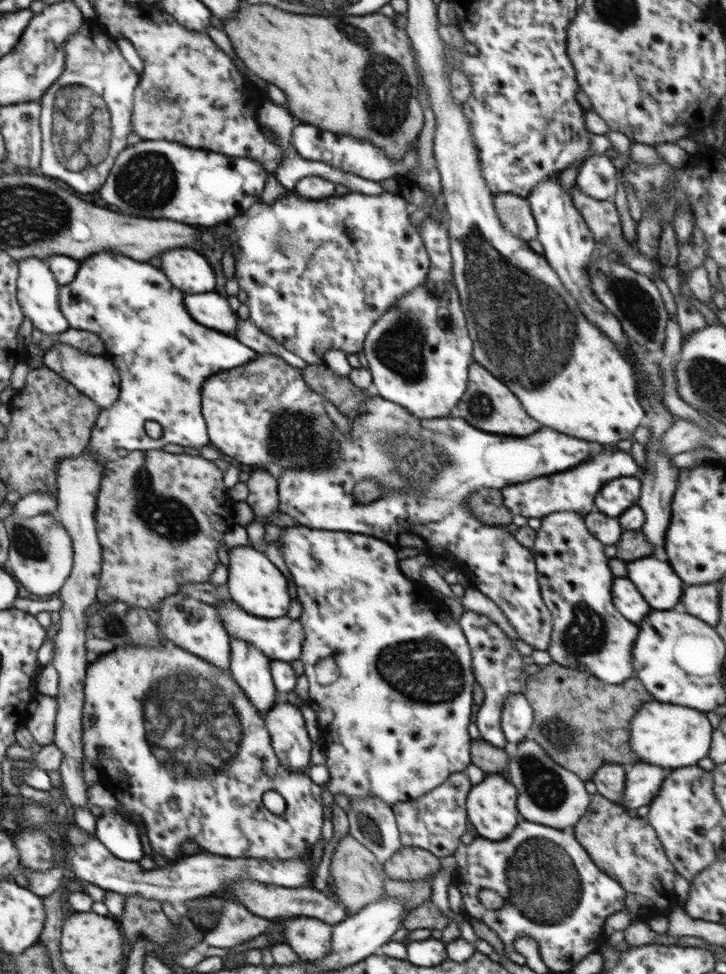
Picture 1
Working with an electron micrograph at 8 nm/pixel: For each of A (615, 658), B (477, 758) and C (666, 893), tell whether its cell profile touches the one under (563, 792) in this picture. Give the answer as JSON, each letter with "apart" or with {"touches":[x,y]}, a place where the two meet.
{"A":"apart","B":{"touches":[508,758]},"C":{"touches":[583,812]}}

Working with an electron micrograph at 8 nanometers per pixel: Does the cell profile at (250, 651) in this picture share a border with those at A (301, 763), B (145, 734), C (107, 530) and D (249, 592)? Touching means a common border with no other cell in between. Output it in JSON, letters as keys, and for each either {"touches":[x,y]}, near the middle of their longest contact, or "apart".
{"A":{"touches":[272,706]},"B":{"touches":[244,693]},"C":"apart","D":"apart"}

